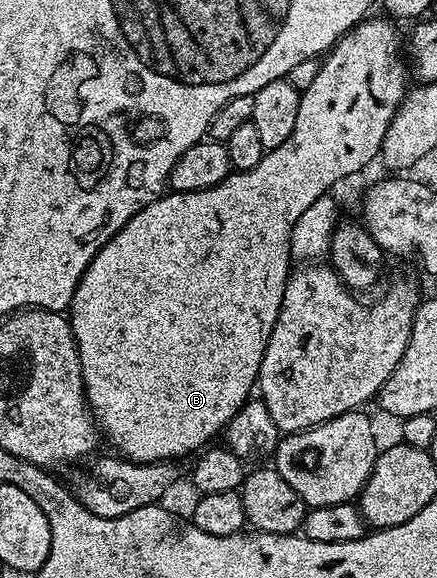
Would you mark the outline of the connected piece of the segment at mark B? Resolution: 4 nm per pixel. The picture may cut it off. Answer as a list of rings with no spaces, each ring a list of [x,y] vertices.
[[[368,17],[343,35],[320,61],[320,70],[313,79],[313,84],[300,93],[300,110],[297,112],[296,124],[289,138],[280,147],[266,151],[257,164],[257,168],[236,170],[227,175],[221,184],[213,188],[205,188],[201,192],[164,193],[162,198],[153,200],[137,216],[125,224],[93,256],[89,268],[81,276],[77,288],[73,292],[73,300],[69,307],[71,331],[75,333],[75,343],[79,349],[83,387],[87,393],[87,405],[91,407],[91,417],[101,431],[102,437],[111,441],[116,455],[129,462],[166,462],[180,460],[186,454],[194,455],[202,451],[212,440],[226,431],[227,426],[239,414],[239,410],[252,397],[259,380],[261,360],[265,356],[265,348],[269,344],[269,336],[277,324],[277,316],[281,312],[281,300],[287,287],[287,280],[293,270],[291,256],[291,226],[297,224],[301,212],[309,208],[318,198],[328,193],[330,186],[359,174],[371,161],[380,157],[385,140],[385,132],[389,132],[389,124],[403,103],[409,89],[409,70],[401,53],[401,38],[395,31],[396,23],[386,17]]]

